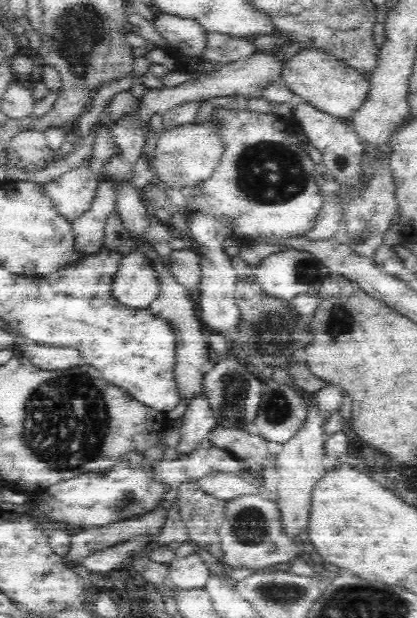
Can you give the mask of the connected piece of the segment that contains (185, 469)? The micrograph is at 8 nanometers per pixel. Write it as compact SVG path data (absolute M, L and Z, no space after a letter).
M199 447L187 455L182 455L175 461L158 461L156 469L160 479L170 488L177 488L185 481L197 483L199 477L211 471L225 471L240 475L245 461L221 447Z

